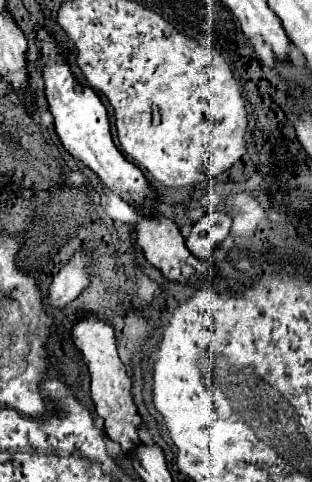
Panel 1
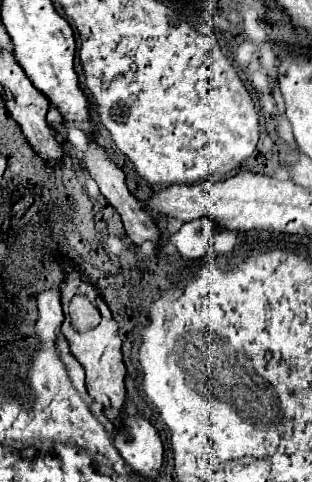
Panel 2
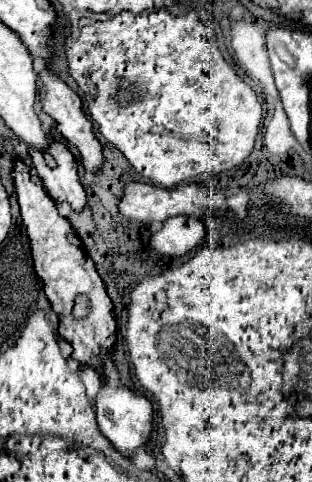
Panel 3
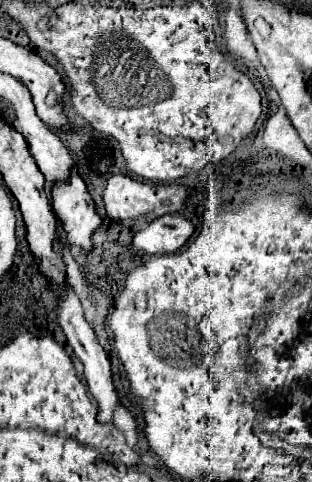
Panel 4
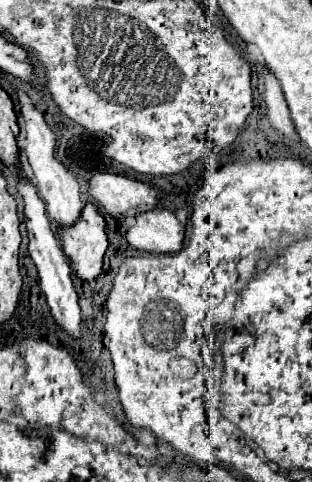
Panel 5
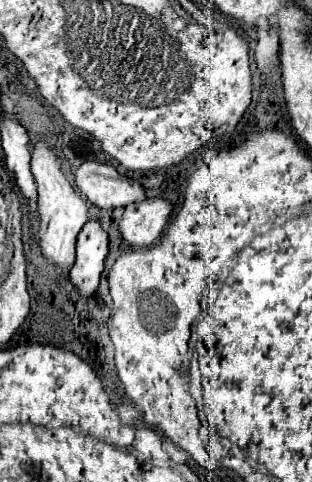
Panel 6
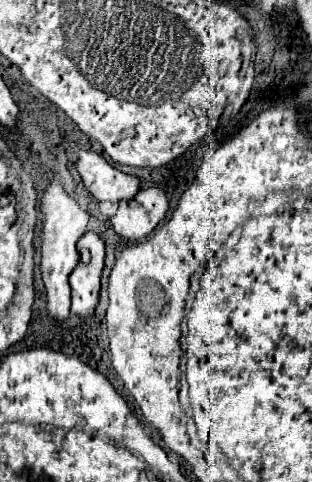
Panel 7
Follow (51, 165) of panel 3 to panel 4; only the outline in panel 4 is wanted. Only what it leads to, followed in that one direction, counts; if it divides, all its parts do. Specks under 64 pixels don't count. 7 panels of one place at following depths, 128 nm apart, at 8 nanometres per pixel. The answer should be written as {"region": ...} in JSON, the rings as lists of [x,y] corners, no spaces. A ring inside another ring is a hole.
{"region":[[[72,166],[72,176],[68,176],[64,184],[52,188],[52,208],[64,224],[62,228],[68,232],[68,240],[78,244],[82,250],[90,250],[90,234],[102,220],[94,210],[94,200],[90,198],[76,166]]]}

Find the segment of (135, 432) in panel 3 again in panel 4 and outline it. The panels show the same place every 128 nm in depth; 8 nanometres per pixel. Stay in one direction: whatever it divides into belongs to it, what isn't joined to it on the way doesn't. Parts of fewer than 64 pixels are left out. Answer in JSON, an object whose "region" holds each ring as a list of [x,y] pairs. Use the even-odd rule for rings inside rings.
{"region":[[[66,286],[56,302],[58,302],[58,320],[60,320],[60,326],[62,326],[64,334],[66,334],[66,338],[68,338],[68,344],[74,348],[74,354],[84,362],[84,374],[86,374],[86,380],[88,380],[88,392],[98,402],[98,422],[100,424],[110,424],[112,416],[114,416],[114,408],[120,406],[120,396],[118,396],[118,390],[114,386],[110,360],[108,360],[104,348],[98,344],[94,330],[86,322],[82,304],[80,304],[78,296],[72,292],[72,288]]]}

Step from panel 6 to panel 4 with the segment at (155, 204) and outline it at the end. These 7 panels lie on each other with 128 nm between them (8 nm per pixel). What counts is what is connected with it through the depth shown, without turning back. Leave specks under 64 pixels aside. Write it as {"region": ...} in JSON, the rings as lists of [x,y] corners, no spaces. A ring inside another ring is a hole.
{"region":[[[166,214],[150,222],[144,230],[136,232],[132,238],[134,248],[146,254],[172,254],[178,252],[188,238],[194,234],[194,226],[180,214]]]}

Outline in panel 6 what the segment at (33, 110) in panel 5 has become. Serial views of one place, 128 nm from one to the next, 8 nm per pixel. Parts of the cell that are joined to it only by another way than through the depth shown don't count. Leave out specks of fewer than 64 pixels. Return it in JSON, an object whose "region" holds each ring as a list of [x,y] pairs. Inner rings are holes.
{"region":[[[40,140],[32,144],[30,148],[32,160],[30,168],[38,186],[38,214],[40,214],[40,250],[46,260],[56,264],[60,272],[68,272],[70,266],[74,264],[74,246],[76,246],[76,236],[80,228],[88,220],[88,206],[86,202],[74,192],[66,176],[62,174],[58,156],[52,152],[46,140]]]}

